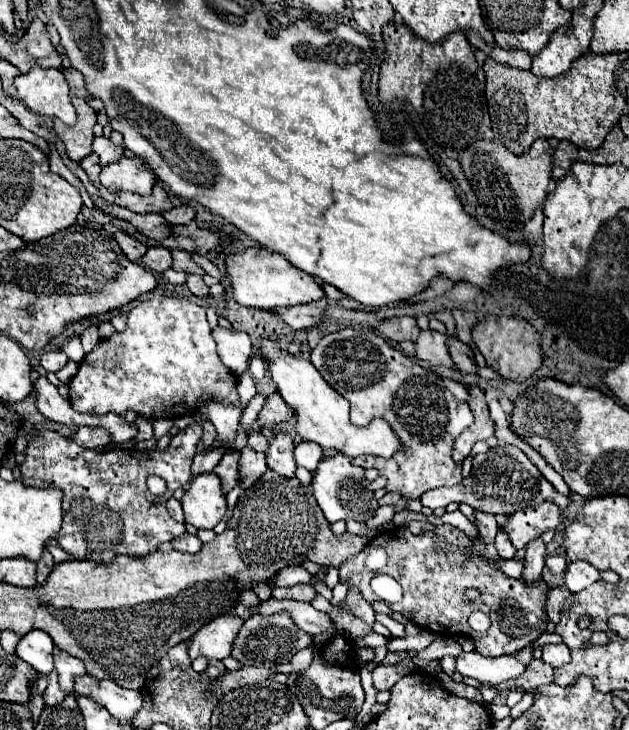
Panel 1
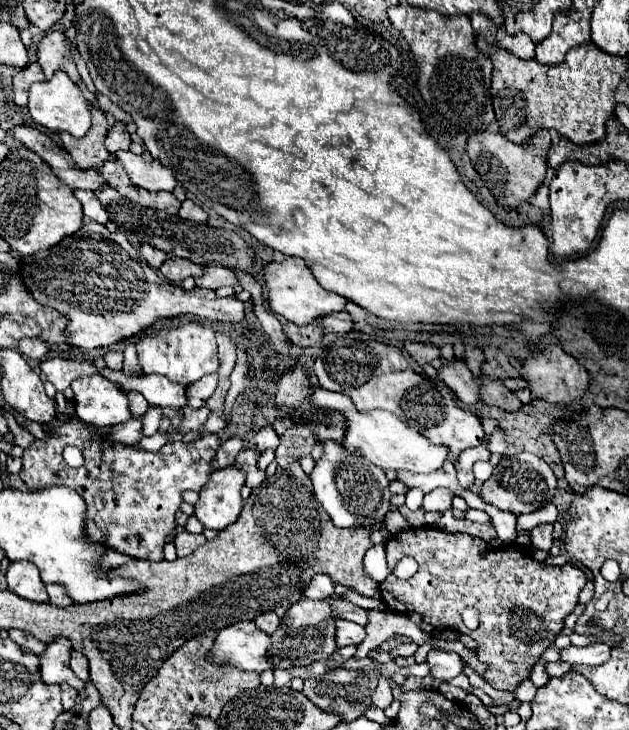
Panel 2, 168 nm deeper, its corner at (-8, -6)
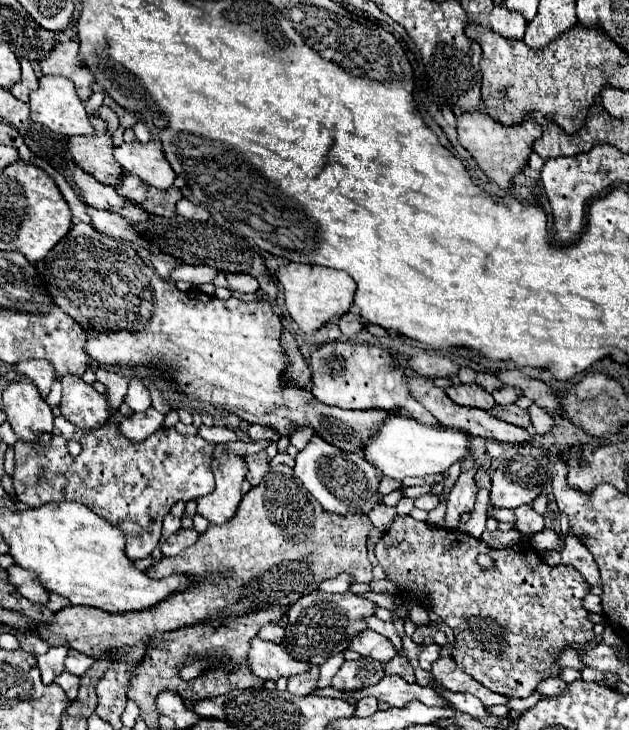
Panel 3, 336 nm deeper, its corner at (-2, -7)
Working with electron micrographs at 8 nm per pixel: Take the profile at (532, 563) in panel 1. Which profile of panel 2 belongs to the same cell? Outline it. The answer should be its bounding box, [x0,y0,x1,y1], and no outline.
[531,523,553,551]

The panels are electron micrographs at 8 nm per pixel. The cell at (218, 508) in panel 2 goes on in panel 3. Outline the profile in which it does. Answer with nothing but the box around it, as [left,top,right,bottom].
[197,444,247,524]

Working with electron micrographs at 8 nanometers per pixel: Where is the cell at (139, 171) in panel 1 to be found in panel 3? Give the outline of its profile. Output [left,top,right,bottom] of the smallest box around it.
[115,140,177,188]

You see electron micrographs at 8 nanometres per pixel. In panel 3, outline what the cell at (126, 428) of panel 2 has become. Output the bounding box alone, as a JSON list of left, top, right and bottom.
[119,408,165,440]

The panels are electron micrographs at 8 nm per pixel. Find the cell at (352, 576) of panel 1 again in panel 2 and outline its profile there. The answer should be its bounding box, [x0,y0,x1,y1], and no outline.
[379,527,585,691]

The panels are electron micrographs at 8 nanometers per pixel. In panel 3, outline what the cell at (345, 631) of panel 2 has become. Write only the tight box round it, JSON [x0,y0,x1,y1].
[349,630,397,662]

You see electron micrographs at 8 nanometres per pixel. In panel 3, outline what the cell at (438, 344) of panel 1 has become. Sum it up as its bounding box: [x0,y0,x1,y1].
[445,384,497,410]

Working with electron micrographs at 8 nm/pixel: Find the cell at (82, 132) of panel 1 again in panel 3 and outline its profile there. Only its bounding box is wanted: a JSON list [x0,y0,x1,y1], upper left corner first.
[69,116,123,186]

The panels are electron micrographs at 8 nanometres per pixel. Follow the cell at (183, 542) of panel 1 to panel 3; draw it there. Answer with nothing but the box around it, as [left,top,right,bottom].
[161,528,199,556]

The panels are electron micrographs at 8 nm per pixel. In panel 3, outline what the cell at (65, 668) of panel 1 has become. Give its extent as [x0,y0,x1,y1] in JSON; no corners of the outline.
[65,650,95,676]

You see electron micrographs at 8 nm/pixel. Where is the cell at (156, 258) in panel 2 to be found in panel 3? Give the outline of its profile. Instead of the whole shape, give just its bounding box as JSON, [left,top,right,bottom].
[151,254,181,280]

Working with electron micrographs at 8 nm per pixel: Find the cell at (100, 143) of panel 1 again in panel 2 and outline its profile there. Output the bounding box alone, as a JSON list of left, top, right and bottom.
[105,123,131,155]

